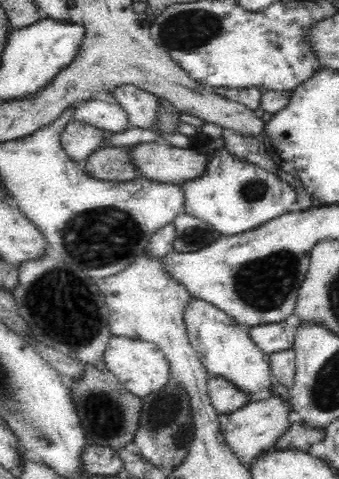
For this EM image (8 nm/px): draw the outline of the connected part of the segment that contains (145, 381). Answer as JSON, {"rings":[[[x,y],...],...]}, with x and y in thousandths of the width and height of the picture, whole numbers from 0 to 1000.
{"rings":[[[330,701],[307,735],[307,754],[316,775],[342,783],[366,810],[410,829],[469,816],[501,793],[499,758],[454,716]]]}

